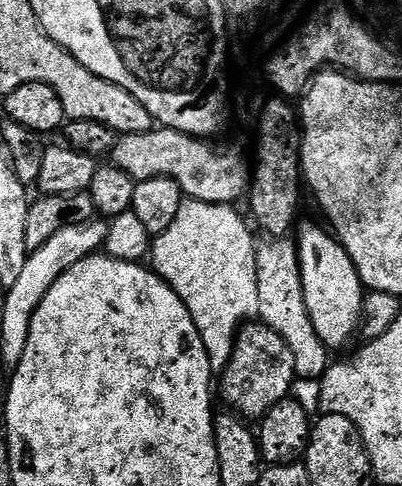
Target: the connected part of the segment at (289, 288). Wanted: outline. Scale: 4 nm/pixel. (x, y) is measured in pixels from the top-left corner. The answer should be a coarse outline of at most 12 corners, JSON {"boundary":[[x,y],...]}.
{"boundary":[[290,238],[259,243],[261,323],[292,350],[294,374],[328,367]]}

